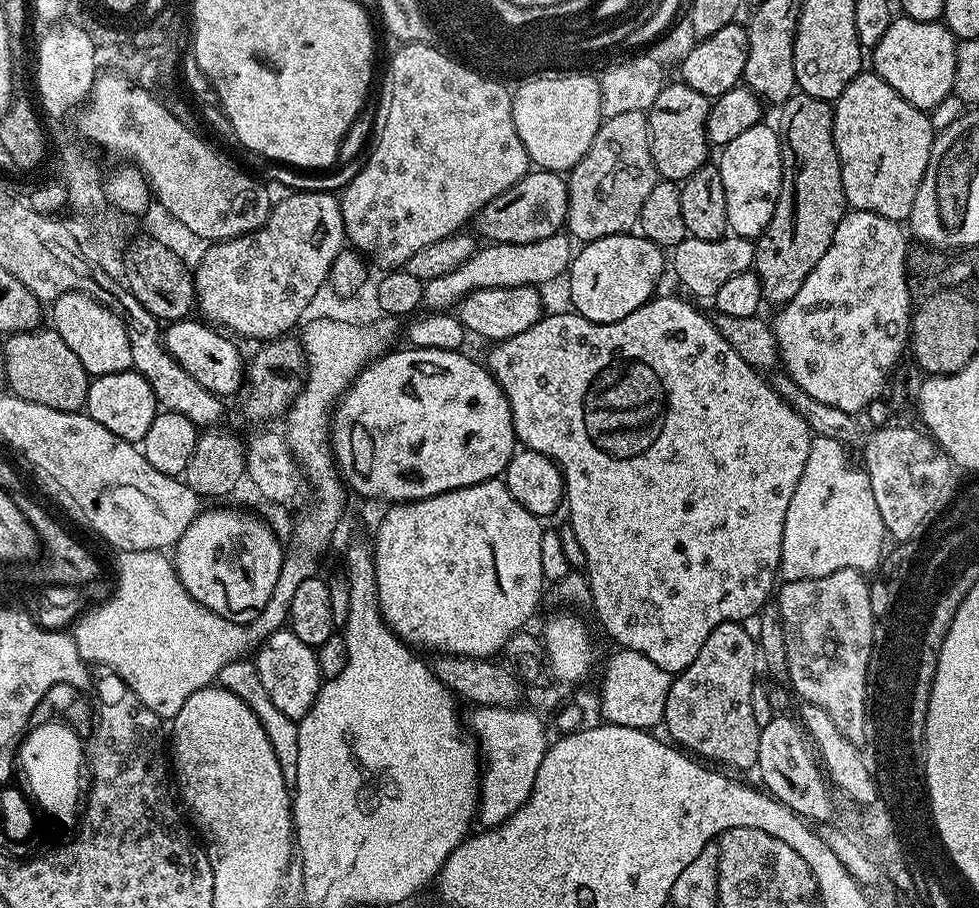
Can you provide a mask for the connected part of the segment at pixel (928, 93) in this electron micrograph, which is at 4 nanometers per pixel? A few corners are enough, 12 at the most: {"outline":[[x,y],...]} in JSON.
{"outline":[[893,19],[870,64],[915,108],[953,95],[943,22]]}

